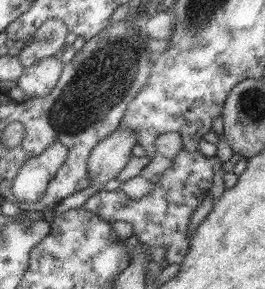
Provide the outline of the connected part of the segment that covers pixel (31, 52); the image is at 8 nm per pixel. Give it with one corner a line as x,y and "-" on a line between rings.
47,19
42,22
33,33
31,43
19,51
21,66
26,67
41,58
58,55
64,49
67,33
69,30
61,20

